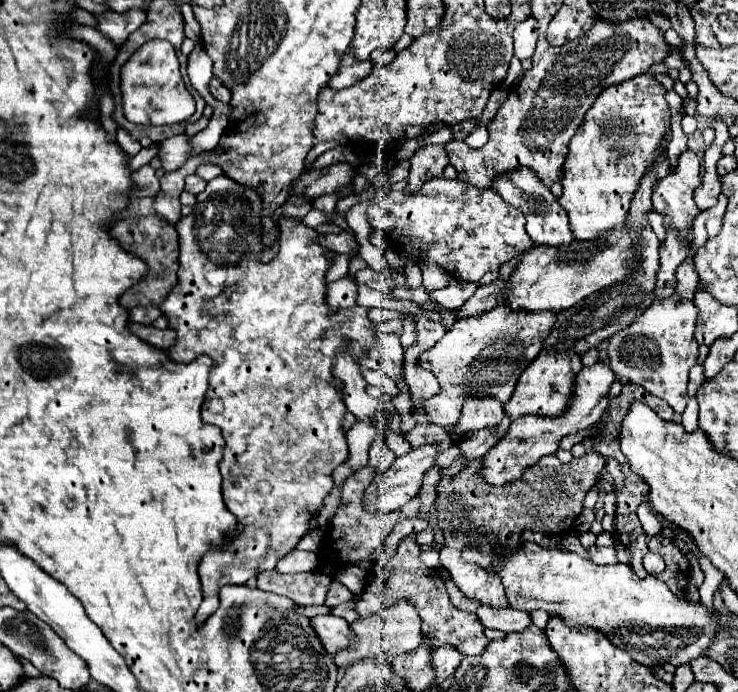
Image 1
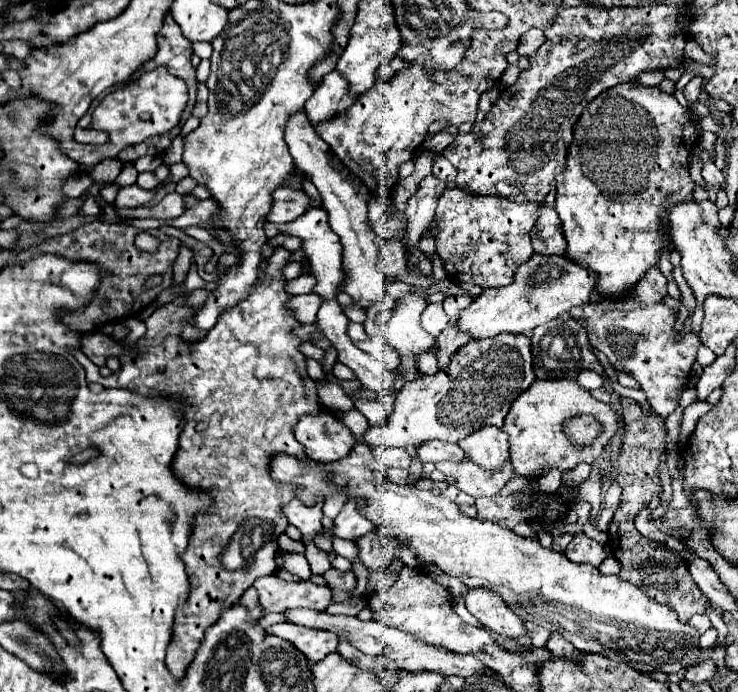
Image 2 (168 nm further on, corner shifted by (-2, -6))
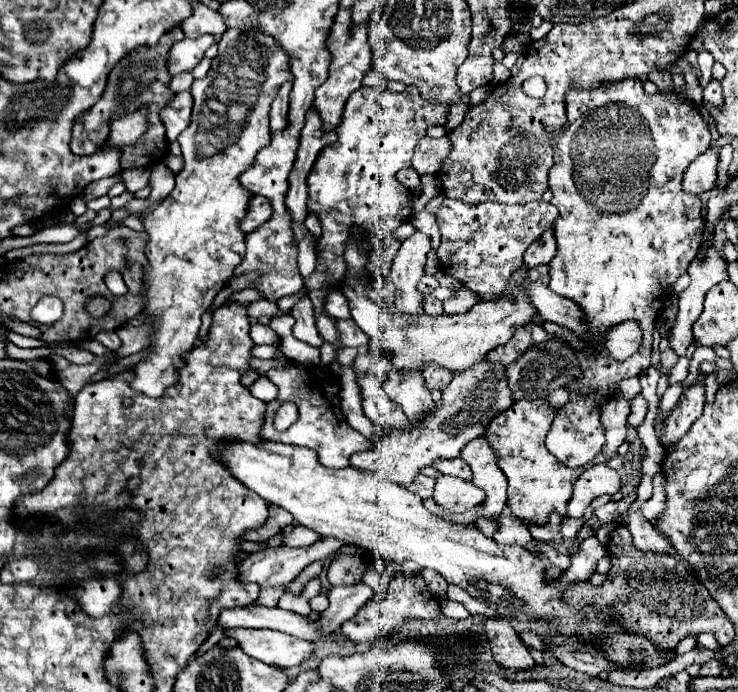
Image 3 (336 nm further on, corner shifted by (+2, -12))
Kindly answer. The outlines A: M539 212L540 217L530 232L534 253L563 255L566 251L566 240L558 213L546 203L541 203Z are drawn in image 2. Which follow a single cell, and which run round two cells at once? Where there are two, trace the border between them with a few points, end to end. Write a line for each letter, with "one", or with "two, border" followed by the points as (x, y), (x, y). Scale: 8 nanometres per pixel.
A: one

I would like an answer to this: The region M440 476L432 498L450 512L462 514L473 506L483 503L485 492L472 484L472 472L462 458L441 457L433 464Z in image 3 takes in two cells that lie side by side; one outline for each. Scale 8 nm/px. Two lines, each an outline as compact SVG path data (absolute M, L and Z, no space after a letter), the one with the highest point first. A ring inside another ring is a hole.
M441 457L435 460L431 465L442 474L461 478L461 480L471 481L471 469L468 467L467 462L464 462L462 458Z
M446 474L436 478L432 498L437 504L450 512L462 514L473 506L483 503L485 492L472 484L472 481L461 480Z

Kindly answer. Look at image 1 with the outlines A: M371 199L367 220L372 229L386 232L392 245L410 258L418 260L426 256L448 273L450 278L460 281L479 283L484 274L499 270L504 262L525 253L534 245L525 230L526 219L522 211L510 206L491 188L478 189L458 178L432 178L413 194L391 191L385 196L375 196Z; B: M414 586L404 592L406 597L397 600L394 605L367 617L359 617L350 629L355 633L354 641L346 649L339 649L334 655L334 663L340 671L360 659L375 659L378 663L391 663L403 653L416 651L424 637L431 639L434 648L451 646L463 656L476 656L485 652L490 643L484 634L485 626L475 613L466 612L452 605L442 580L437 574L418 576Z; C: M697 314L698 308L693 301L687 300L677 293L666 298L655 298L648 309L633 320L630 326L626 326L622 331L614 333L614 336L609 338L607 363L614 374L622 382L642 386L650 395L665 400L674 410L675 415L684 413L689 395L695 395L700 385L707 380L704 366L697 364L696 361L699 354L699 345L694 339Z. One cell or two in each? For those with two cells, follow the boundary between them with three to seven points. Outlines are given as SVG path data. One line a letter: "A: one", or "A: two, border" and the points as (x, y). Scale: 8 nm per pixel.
A: one
B: two, border (406, 596), (417, 612), (418, 618), (421, 621), (421, 633), (424, 636)
C: two, border (696, 362), (688, 371), (686, 391), (689, 394)

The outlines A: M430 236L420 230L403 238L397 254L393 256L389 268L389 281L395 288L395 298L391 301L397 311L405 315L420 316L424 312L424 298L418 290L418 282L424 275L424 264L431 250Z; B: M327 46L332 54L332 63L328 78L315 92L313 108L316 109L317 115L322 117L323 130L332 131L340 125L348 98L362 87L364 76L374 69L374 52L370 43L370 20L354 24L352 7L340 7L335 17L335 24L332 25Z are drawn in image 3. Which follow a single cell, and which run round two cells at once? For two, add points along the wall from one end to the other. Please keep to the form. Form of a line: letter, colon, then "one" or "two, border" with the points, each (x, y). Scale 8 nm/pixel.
A: one
B: one

